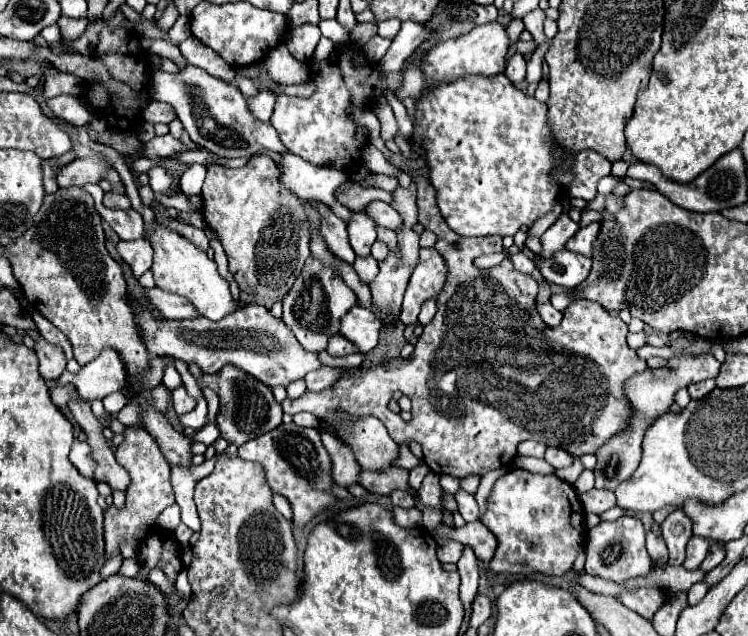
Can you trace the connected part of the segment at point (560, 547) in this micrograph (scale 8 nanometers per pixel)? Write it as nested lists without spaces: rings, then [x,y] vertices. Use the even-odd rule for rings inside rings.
[[[511,469],[499,477],[487,497],[487,511],[481,515],[481,523],[497,537],[497,551],[489,563],[489,569],[505,575],[527,575],[527,573],[545,573],[545,575],[565,575],[571,571],[579,547],[585,543],[583,527],[583,507],[579,497],[567,481],[561,481],[555,475],[535,475],[525,469]]]

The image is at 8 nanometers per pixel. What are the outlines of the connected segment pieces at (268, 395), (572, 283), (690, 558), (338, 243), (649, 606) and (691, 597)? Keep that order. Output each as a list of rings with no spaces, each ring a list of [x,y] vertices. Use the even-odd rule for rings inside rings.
[[[225,365],[215,375],[203,373],[201,381],[205,387],[215,391],[219,397],[217,427],[219,427],[221,437],[227,443],[243,445],[245,441],[251,441],[263,433],[273,431],[277,425],[281,425],[281,417],[283,417],[281,405],[275,401],[271,389],[267,385],[263,385],[261,381],[249,377],[249,373],[245,373],[241,369],[233,369],[233,365]]]
[[[561,249],[539,263],[539,273],[547,283],[573,289],[581,285],[581,281],[585,281],[585,277],[589,275],[589,265],[589,257],[571,253],[569,249]]]
[[[691,537],[687,543],[687,559],[685,559],[683,567],[689,571],[697,570],[713,543],[725,549],[726,543],[723,541],[713,541],[713,539],[705,539],[705,537]]]
[[[311,199],[309,205],[313,205],[315,213],[319,215],[319,235],[325,241],[327,249],[337,255],[339,259],[343,259],[345,263],[353,263],[355,261],[355,253],[349,245],[349,237],[347,237],[347,225],[341,217],[337,217],[333,213],[333,209],[321,201]]]
[[[649,587],[621,595],[621,603],[625,603],[629,609],[633,609],[645,619],[651,619],[653,613],[665,603],[665,599],[667,593],[663,589],[649,589]]]
[[[695,583],[689,591],[687,591],[687,603],[689,605],[697,605],[703,597],[705,597],[705,593],[707,593],[707,585],[705,583]]]

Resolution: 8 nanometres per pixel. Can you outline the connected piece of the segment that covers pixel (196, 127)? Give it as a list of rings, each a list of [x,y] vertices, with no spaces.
[[[189,65],[181,69],[179,75],[155,71],[149,93],[153,99],[167,101],[175,107],[177,117],[181,119],[185,131],[199,149],[203,147],[221,157],[251,157],[261,151],[273,151],[279,155],[289,153],[273,125],[253,117],[249,105],[245,103],[241,91],[235,85],[217,79],[203,69]]]

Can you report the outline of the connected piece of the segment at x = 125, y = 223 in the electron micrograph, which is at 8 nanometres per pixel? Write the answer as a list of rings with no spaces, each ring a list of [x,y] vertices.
[[[88,183],[84,188],[93,197],[95,209],[111,225],[111,229],[119,235],[119,239],[141,239],[143,219],[135,209],[108,209],[103,205],[102,195],[100,194],[104,194],[104,191],[98,184]]]

